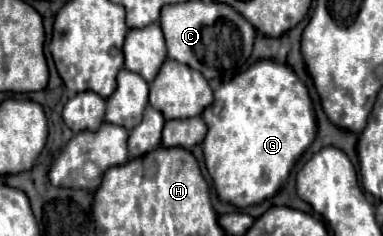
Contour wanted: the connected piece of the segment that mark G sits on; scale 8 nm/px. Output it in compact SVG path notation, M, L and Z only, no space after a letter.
M258 60L246 72L220 86L214 92L214 104L202 112L202 118L208 126L202 150L214 190L222 202L228 202L236 208L248 208L272 198L288 178L296 160L316 136L316 120L306 86L298 80L290 66L274 60Z

